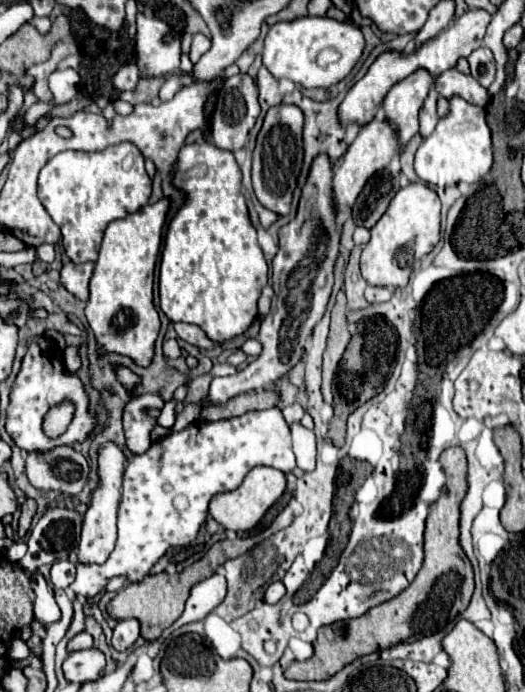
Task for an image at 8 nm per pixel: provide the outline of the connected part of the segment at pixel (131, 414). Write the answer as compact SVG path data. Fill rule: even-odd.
M141 393L133 395L123 409L123 429L127 437L127 447L137 455L145 453L151 445L149 433L155 425L155 419L149 419L145 415L145 409L149 407L163 407L163 399L155 393Z

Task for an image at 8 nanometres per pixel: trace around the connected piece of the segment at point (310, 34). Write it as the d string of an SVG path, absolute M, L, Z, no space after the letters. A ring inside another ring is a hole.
M299 17L293 21L275 23L265 39L263 47L263 65L271 71L275 79L291 79L295 85L301 87L331 87L343 81L355 63L361 59L365 49L365 37L359 27L353 23L329 19L329 17ZM325 47L335 47L341 51L341 59L331 63L329 67L321 69L315 63L315 57Z

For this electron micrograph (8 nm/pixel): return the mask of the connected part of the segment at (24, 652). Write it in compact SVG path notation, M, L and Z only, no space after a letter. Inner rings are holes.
M11 643L9 655L11 655L11 659L13 659L13 661L27 659L27 655L29 655L29 647L27 647L27 643Z

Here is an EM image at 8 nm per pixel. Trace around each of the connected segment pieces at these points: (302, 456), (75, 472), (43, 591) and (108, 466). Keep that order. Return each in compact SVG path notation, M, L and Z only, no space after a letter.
M291 425L293 435L293 451L297 457L297 467L303 471L315 469L315 435L313 431L297 425Z
M55 447L49 453L29 453L25 473L41 491L79 495L89 477L89 463L75 447Z
M35 573L33 575L33 591L35 591L35 605L33 605L33 611L35 611L35 619L43 625L51 625L55 621L61 619L61 611L55 603L55 597L53 597L53 589L47 585L45 577L41 573Z
M107 443L99 449L99 477L101 477L101 487L93 491L91 495L91 505L85 513L85 521L83 521L83 531L81 531L81 543L79 543L79 563L83 565L103 565L113 547L115 547L115 539L117 539L117 509L119 509L119 501L121 501L121 481L123 481L123 471L125 471L125 457L121 453L121 449L113 443Z

